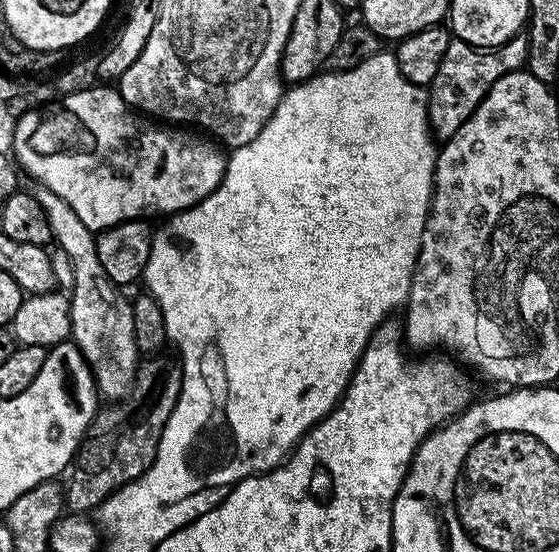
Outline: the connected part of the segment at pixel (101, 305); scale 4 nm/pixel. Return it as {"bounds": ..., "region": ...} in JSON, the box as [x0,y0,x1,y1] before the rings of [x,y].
{"bounds":[36,189,140,400],"region":[[[39,189],[36,194],[39,208],[47,218],[51,229],[53,245],[67,254],[72,260],[72,280],[74,286],[68,291],[70,299],[70,315],[72,328],[70,338],[78,350],[86,357],[90,371],[94,373],[94,385],[99,395],[106,400],[121,400],[130,393],[130,385],[140,365],[140,355],[136,348],[134,329],[132,328],[132,302],[125,298],[123,291],[108,280],[108,272],[104,272],[100,264],[100,256],[96,256],[96,234],[89,230],[51,190]]]}

